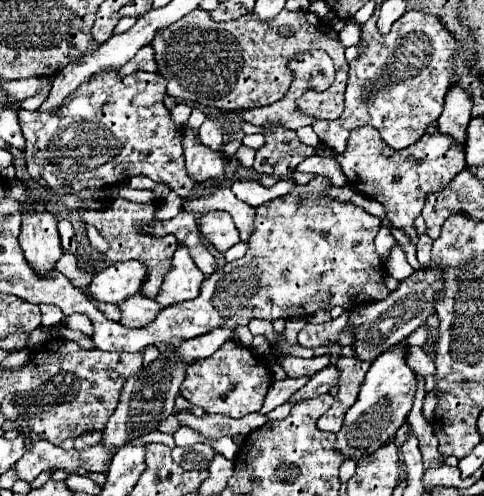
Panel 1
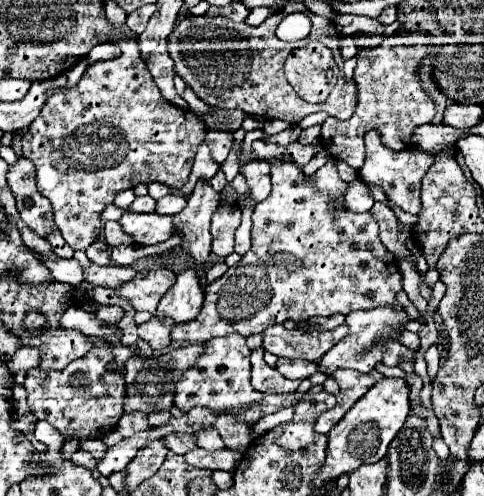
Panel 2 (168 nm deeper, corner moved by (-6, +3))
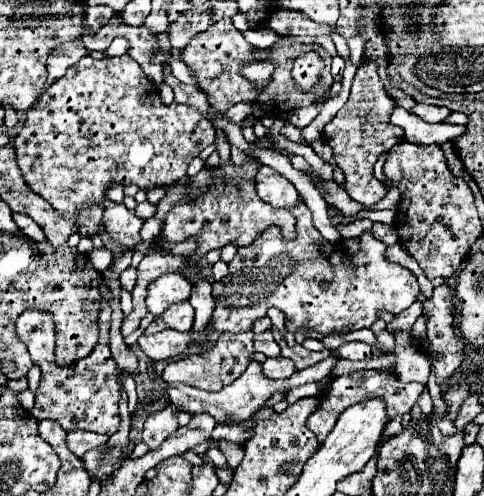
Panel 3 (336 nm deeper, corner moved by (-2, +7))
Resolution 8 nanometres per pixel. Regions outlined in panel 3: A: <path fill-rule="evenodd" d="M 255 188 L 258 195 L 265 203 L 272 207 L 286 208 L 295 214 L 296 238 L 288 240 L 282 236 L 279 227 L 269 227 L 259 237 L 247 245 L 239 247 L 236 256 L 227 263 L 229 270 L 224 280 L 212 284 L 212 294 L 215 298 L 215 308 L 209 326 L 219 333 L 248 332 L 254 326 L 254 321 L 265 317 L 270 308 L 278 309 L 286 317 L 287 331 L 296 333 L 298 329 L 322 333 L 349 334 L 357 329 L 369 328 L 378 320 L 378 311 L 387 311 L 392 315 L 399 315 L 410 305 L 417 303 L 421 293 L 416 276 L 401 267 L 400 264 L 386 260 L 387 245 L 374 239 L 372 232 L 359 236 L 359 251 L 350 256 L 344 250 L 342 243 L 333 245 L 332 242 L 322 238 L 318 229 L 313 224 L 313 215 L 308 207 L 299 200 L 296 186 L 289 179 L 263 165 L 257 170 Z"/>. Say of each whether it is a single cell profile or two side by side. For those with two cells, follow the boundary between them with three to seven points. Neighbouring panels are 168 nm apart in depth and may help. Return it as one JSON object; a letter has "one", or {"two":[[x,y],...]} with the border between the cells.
{"A":"one"}

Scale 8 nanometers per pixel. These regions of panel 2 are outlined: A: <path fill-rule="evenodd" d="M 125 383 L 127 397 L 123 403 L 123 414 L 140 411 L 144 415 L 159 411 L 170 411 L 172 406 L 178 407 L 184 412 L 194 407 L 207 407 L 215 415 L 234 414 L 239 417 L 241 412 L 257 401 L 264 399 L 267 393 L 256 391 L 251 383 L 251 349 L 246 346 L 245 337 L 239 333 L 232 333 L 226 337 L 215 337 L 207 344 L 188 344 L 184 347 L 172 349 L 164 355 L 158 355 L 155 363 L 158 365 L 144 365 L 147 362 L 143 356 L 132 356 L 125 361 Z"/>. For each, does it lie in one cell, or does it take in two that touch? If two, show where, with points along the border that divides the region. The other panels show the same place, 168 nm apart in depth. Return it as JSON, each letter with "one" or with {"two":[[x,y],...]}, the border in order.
{"A":{"two":[[205,344],[203,351],[192,366],[175,383],[174,404]]}}

